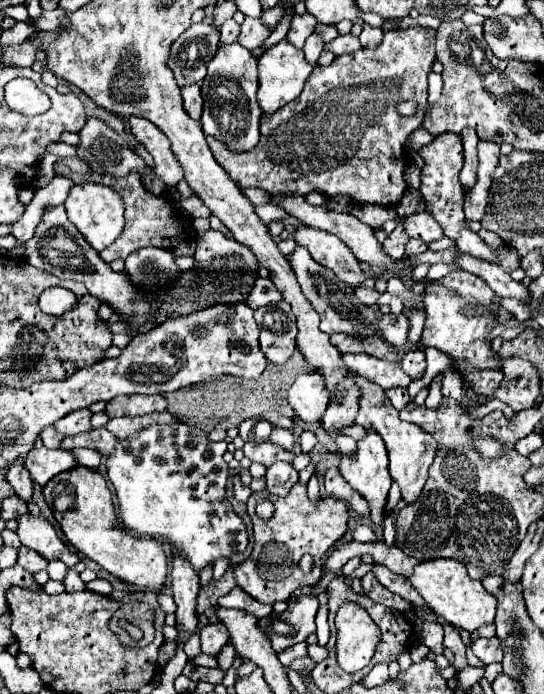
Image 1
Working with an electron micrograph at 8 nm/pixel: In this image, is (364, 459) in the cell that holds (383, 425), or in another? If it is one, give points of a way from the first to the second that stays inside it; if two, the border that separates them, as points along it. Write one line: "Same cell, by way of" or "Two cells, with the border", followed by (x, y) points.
Two cells, with the border (368, 430), (376, 432), (379, 436), (381, 436), (383, 442), (385, 442), (386, 451), (388, 452), (390, 475), (394, 481)

